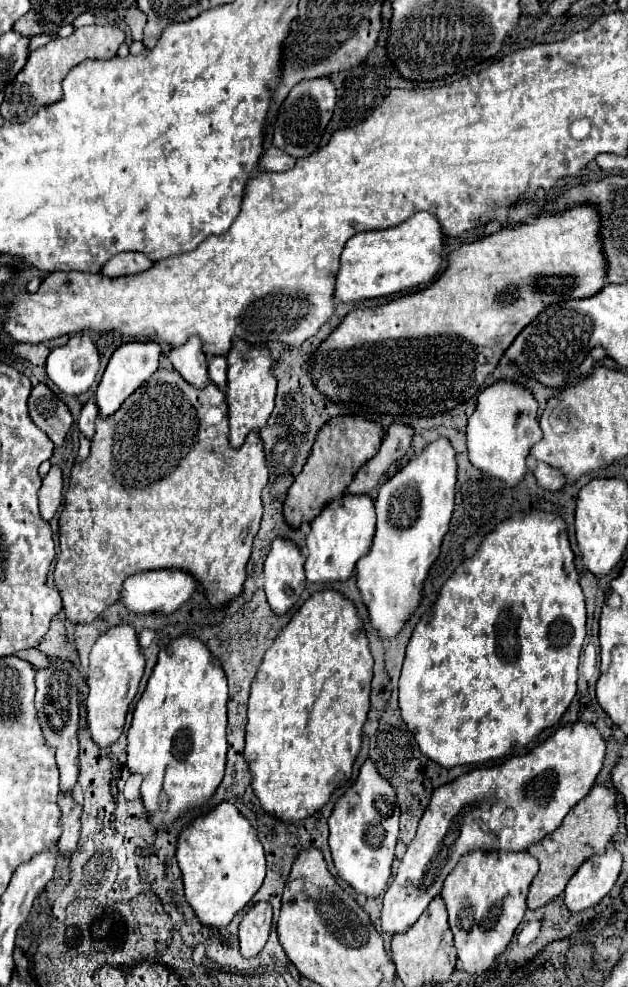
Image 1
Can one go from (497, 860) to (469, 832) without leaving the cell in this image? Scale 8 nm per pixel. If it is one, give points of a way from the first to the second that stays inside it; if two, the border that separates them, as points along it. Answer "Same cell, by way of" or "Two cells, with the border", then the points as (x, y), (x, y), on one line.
Two cells, with the border (441, 894), (447, 875), (457, 866), (459, 859), (465, 853), (473, 849), (482, 849), (483, 851), (528, 850)

